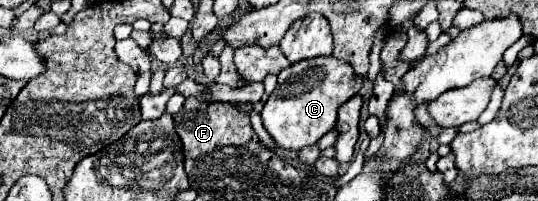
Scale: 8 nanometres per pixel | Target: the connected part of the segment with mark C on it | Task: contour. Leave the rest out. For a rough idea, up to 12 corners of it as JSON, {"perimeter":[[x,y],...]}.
{"perimeter":[[334,55],[294,63],[264,103],[282,149],[318,143],[362,85]]}

